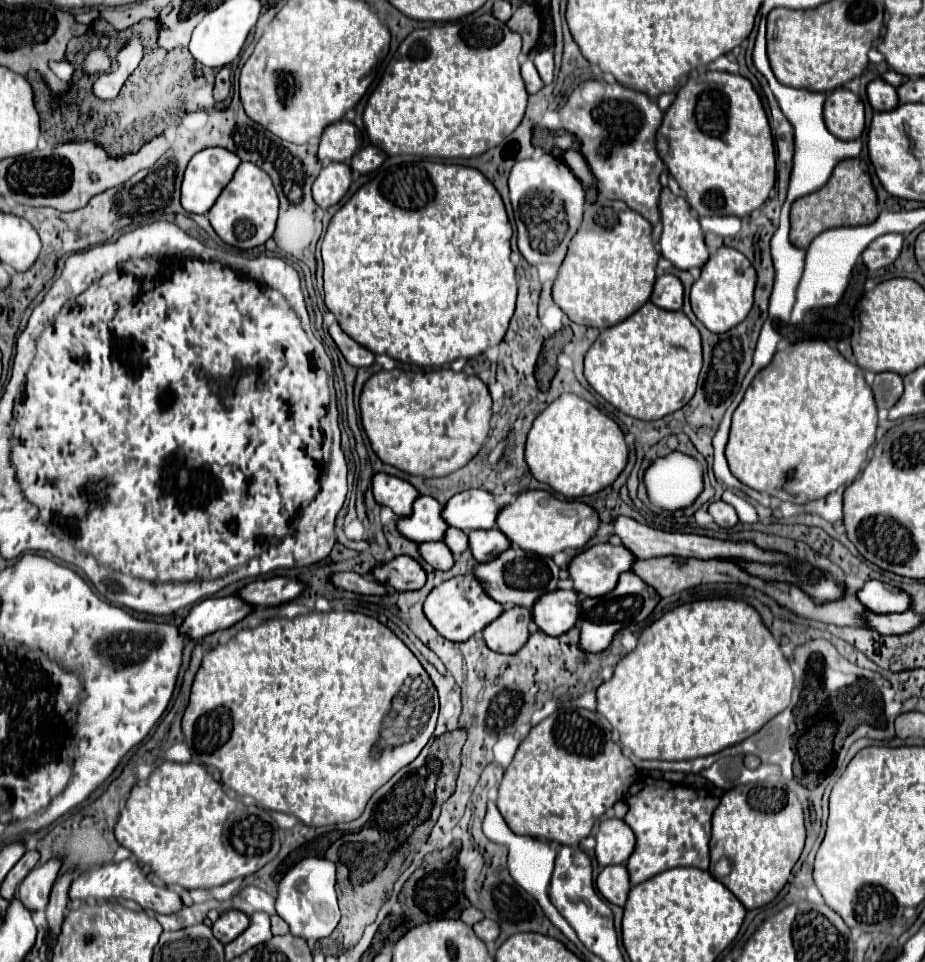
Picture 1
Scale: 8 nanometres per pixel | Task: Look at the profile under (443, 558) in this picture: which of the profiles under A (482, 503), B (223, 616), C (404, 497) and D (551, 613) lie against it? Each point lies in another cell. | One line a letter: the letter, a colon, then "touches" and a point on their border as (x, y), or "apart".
A: apart
B: apart
C: apart
D: apart

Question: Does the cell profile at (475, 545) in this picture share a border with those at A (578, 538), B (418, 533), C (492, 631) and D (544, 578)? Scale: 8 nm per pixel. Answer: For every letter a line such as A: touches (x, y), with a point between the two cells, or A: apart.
A: touches (504, 535)
B: apart
C: apart
D: touches (495, 557)

